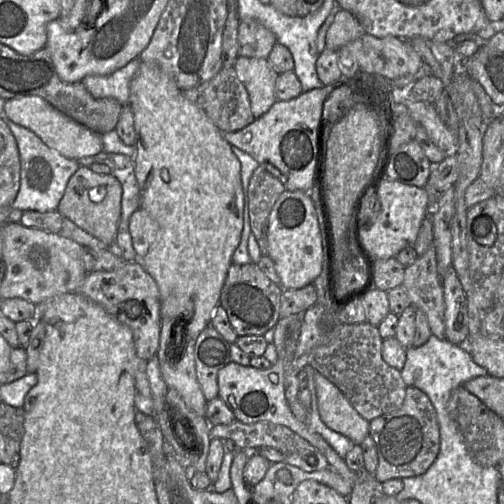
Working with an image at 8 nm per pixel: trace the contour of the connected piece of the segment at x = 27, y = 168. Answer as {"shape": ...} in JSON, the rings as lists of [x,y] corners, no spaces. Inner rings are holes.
{"shape":[[[2,117],[14,136],[20,158],[20,189],[12,204],[15,213],[22,211],[56,211],[71,176],[80,168],[77,160],[69,159],[49,148],[34,132]]]}

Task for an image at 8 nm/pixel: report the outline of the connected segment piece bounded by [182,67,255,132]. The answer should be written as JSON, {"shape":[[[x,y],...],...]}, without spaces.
{"shape":[[[233,67],[221,68],[212,79],[193,88],[182,90],[182,94],[187,100],[202,109],[221,132],[239,131],[255,120],[250,109],[248,93]]]}

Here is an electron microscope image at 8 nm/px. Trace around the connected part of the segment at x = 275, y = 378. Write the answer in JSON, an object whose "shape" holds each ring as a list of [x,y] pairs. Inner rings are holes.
{"shape":[[[278,359],[275,364],[265,370],[230,362],[218,371],[218,396],[233,411],[236,420],[247,424],[269,421],[290,428],[317,448],[326,457],[330,466],[353,485],[357,479],[357,472],[349,469],[345,459],[339,456],[319,433],[313,431],[309,425],[299,421],[292,413],[285,395],[285,373],[284,359]]]}

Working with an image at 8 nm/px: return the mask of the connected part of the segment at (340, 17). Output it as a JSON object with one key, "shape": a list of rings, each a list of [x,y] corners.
{"shape":[[[340,9],[327,30],[325,48],[338,51],[347,43],[358,39],[365,33],[363,27],[353,14],[347,10]]]}

